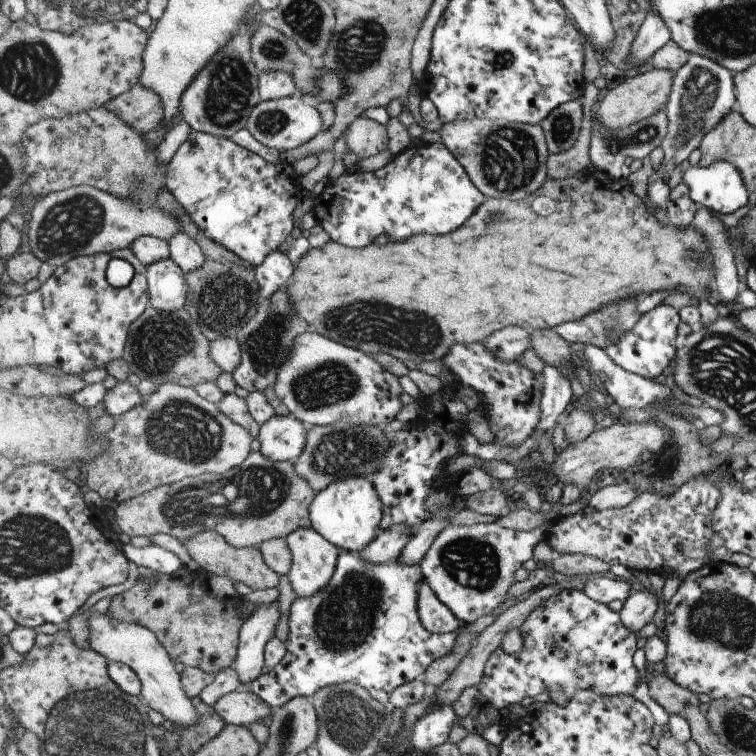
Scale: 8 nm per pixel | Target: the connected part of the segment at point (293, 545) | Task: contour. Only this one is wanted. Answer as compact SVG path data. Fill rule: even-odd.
M312 527L299 528L294 533L286 537L291 553L294 557L291 572L288 578L292 589L296 594L296 598L309 598L315 596L317 592L321 592L331 578L335 576L338 559L341 554L341 549L335 544L328 542L321 534L318 534Z

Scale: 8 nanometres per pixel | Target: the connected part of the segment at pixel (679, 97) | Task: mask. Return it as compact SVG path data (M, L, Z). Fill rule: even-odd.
M691 52L689 62L676 73L673 78L673 89L669 103L666 105L666 112L669 118L669 132L663 144L664 161L660 165L660 171L653 173L648 182L648 201L646 205L650 210L667 209L671 198L671 187L668 180L673 177L675 170L689 156L693 150L700 149L703 138L729 114L735 110L735 82L734 73L729 68L724 68L713 58L701 56Z

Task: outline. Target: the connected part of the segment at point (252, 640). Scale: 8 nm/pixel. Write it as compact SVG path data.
M261 604L255 614L243 624L240 646L233 670L239 674L242 689L251 685L263 672L265 652L271 638L274 638L281 620L279 604Z

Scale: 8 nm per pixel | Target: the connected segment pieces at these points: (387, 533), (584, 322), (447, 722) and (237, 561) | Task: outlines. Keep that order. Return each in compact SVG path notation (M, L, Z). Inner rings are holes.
M391 526L389 530L384 530L374 542L371 542L366 550L358 553L369 564L391 564L398 561L414 536L415 533L409 526Z
M623 300L613 302L603 310L579 321L571 321L555 330L568 343L583 343L602 347L607 342L621 340L623 334L631 332L633 326L641 320L641 312L637 310L639 300Z
M451 704L433 706L414 726L411 748L431 752L437 746L450 741L450 735L457 718L455 708Z
M215 530L199 532L193 538L187 538L182 544L186 547L189 556L199 564L201 569L209 572L210 576L217 575L231 578L233 581L245 582L254 591L279 586L280 575L267 565L262 551L257 547L235 547L227 542L227 538L223 538L223 534Z

